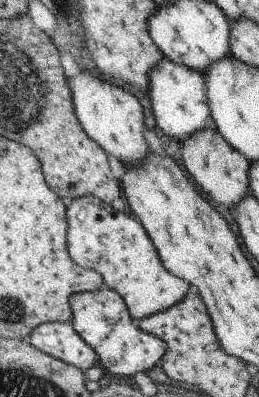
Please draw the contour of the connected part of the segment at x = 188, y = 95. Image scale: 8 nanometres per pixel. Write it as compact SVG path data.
M161 57L148 72L147 92L155 124L171 140L183 142L191 133L211 125L202 74L181 63Z

